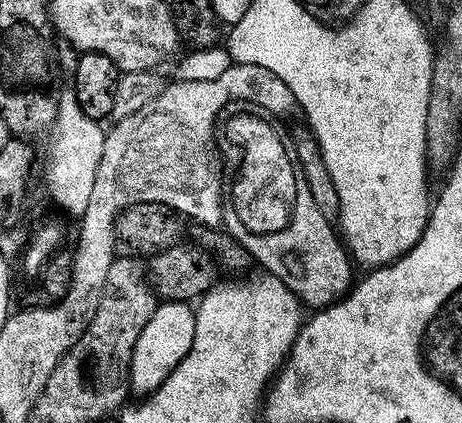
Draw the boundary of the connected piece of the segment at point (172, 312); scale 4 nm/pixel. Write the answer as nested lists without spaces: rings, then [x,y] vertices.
[[[162,302],[155,309],[151,321],[143,325],[139,341],[135,341],[133,355],[127,360],[129,364],[129,381],[134,392],[152,393],[171,372],[183,361],[195,341],[195,311],[189,303]]]

